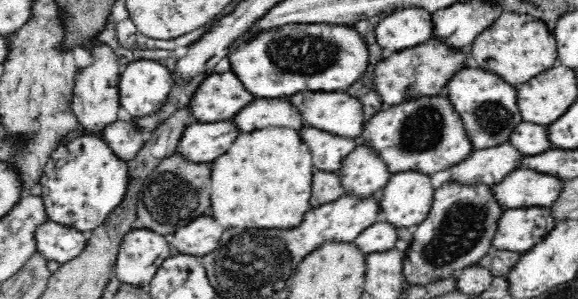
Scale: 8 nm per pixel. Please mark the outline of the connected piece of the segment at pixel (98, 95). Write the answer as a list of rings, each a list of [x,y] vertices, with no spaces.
[[[105,43],[93,46],[89,52],[93,56],[93,63],[77,72],[78,76],[75,88],[73,88],[73,112],[87,132],[99,134],[109,124],[119,120],[119,108],[121,108],[119,84],[122,76],[119,72],[119,62],[121,59]]]

